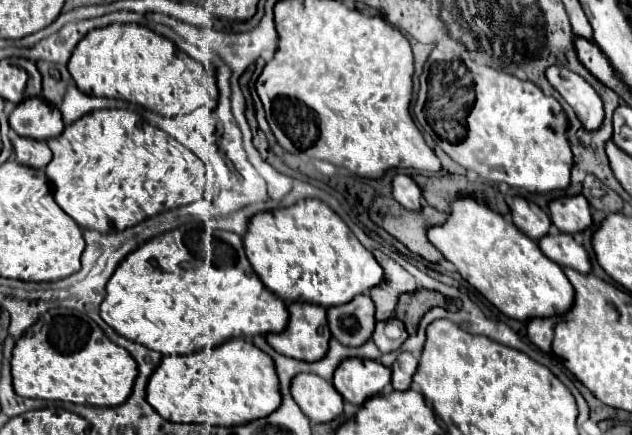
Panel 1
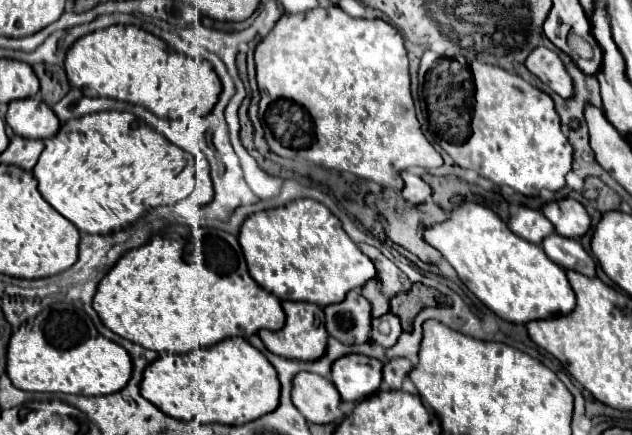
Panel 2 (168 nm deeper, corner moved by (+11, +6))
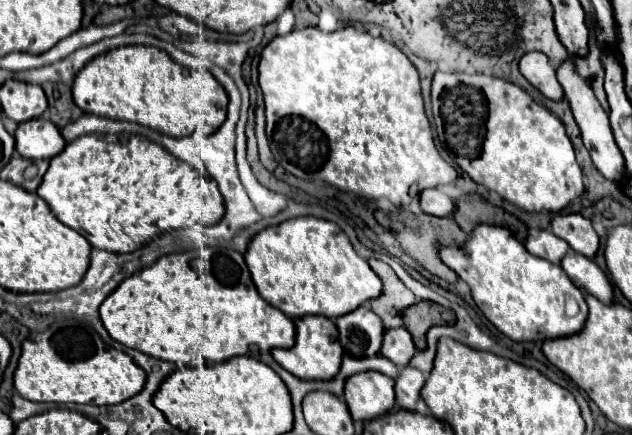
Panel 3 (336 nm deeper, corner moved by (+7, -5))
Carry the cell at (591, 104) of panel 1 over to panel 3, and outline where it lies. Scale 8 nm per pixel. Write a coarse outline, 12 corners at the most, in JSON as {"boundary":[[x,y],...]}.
{"boundary":[[526,53],[520,73],[548,99],[562,99],[544,53]]}

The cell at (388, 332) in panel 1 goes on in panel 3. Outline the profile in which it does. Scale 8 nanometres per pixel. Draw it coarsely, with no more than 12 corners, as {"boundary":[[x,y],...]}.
{"boundary":[[404,327],[384,331],[380,353],[404,367],[416,347]]}

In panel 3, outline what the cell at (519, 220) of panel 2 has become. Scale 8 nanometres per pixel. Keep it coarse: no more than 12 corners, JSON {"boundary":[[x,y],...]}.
{"boundary":[[532,231],[524,247],[550,263],[560,263],[568,243],[552,231]]}

